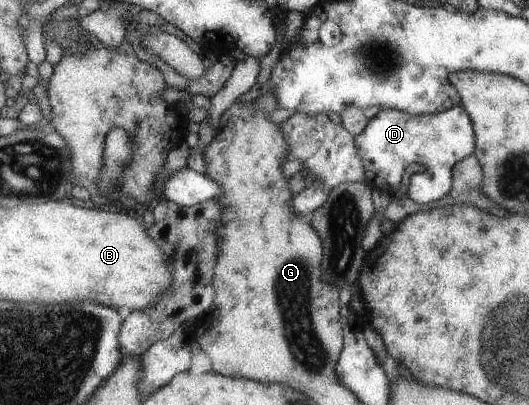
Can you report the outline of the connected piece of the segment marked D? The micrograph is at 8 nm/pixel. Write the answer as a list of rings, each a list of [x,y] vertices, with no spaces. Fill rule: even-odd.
[[[462,104],[432,114],[413,115],[395,108],[380,108],[375,117],[368,119],[366,128],[355,137],[359,156],[364,161],[366,181],[372,188],[389,194],[399,185],[405,165],[421,163],[428,167],[447,165],[449,169],[476,151],[476,129],[473,128],[471,115]]]

